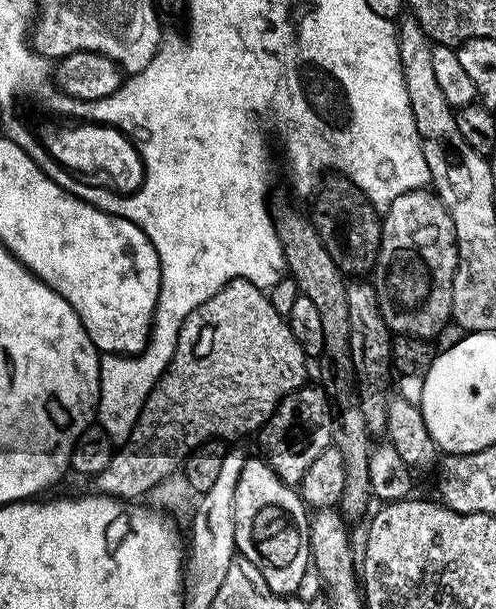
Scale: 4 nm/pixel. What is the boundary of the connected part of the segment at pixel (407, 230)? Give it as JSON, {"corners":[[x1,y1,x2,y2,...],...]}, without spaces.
{"corners":[[429,188,400,195,382,217,382,238,372,280,384,323,391,334,434,336,451,320,452,283,458,266,454,224,438,194]]}

